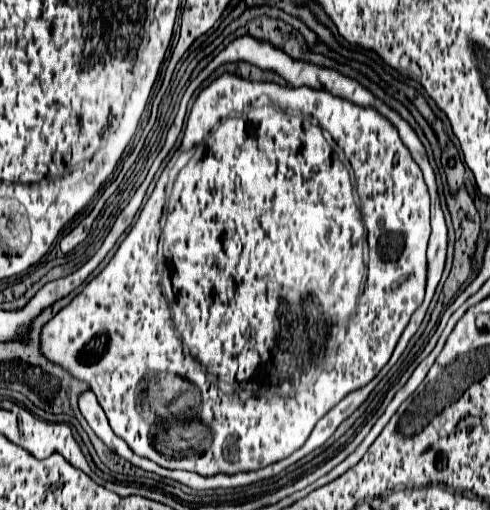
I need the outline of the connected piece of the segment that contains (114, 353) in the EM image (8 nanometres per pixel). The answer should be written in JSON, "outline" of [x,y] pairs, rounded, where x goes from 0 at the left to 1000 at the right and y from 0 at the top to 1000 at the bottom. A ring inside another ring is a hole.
{"outline":[[[461,139],[461,143],[453,143],[453,147],[449,147],[449,151],[441,151],[441,155],[437,155],[437,159],[433,159],[433,163],[429,163],[429,167],[424,167],[424,171],[416,171],[416,175],[412,175],[412,178],[408,178],[408,186],[404,186],[404,190],[400,190],[400,198],[396,198],[396,206],[392,206],[392,222],[388,222],[388,229],[384,229],[384,241],[380,241],[380,257],[376,257],[376,273],[371,273],[371,278],[369,278],[369,284],[367,284],[367,288],[365,288],[365,290],[363,290],[363,294],[361,294],[361,296],[359,296],[359,298],[357,298],[357,300],[355,300],[355,302],[353,302],[353,306],[351,306],[351,308],[349,308],[349,312],[347,312],[347,314],[345,314],[345,316],[343,316],[343,320],[341,320],[341,324],[339,324],[339,327],[337,327],[337,331],[335,331],[335,333],[333,333],[333,337],[331,337],[331,341],[329,341],[329,343],[327,343],[327,349],[324,349],[324,353],[322,353],[322,357],[320,357],[320,359],[318,359],[318,365],[316,365],[316,369],[314,369],[314,373],[312,373],[312,376],[310,376],[310,382],[306,382],[306,390],[302,390],[302,394],[298,394],[298,402],[294,402],[294,410],[290,410],[290,414],[286,414],[286,422],[284,422],[284,425],[282,425],[282,433],[278,433],[278,435],[276,435],[276,437],[273,437],[273,439],[271,439],[271,441],[269,441],[269,445],[267,445],[267,451],[265,451],[265,457],[261,457],[261,461],[257,461],[257,469],[253,469],[253,473],[249,473],[249,476],[245,476],[245,484],[241,484],[241,492],[237,492],[237,496],[233,496],[233,504],[229,504],[229,512],[224,512],[224,516],[220,516],[220,520],[216,520],[216,524],[212,524],[212,527],[208,527],[208,531],[204,531],[204,535],[200,535],[200,539],[196,539],[196,543],[192,543],[192,547],[188,547],[188,551],[184,551],[184,555],[180,555],[180,559],[176,559],[176,563],[171,563],[171,567],[167,567],[167,571],[163,571],[163,575],[159,575],[159,578],[155,578],[155,582],[151,582],[151,586],[147,586],[147,590],[143,590],[143,594],[139,594],[139,598],[135,598],[135,602],[131,602],[131,606],[122,606],[122,610],[118,610],[118,614],[114,614],[114,618],[110,618],[110,622],[106,622],[106,625],[102,625],[102,629],[98,629],[98,633],[94,633],[94,637],[90,637],[90,641],[86,641],[86,653],[82,653],[82,692],[86,692],[86,696],[90,696],[90,700],[94,700],[94,704],[102,704],[102,708],[106,708],[106,712],[110,712],[110,716],[122,716],[122,720],[127,720],[127,724],[131,724],[131,727],[135,727],[135,731],[139,731],[139,735],[147,735],[147,739],[151,739],[151,743],[159,743],[159,747],[171,747],[171,751],[176,751],[176,755],[180,755],[180,759],[184,759],[184,767],[192,767],[192,775],[196,775],[196,778],[200,778],[200,790],[204,790],[204,798],[208,798],[208,802],[212,802],[212,810],[216,810],[216,818],[220,818],[220,825],[224,825],[224,837],[229,837],[229,845],[233,845],[233,849],[237,849],[237,853],[241,853],[241,857],[245,857],[245,861],[253,861],[253,865],[257,865],[257,869],[261,869],[261,876],[265,876],[265,880],[273,880],[273,888],[278,888],[278,892],[290,892],[290,896],[298,896],[298,900],[310,900],[310,904],[314,904],[314,908],[322,908],[322,912],[327,912],[327,916],[339,916],[339,920],[376,920],[376,924],[396,924],[396,927],[408,927],[408,931],[416,931],[416,935],[437,935],[437,931],[445,931],[445,927],[457,927],[457,931],[482,931],[482,927],[498,927],[498,924],[527,924],[527,920],[539,920],[539,916],[547,916],[547,912],[555,912],[555,908],[563,908],[563,904],[571,904],[571,900],[580,900],[580,896],[588,896],[588,892],[596,892],[596,888],[600,888],[600,884],[604,884],[604,880],[612,880],[612,876],[616,876],[616,873],[620,873],[620,865],[624,865],[624,861],[629,861],[629,857],[633,857],[633,849],[637,849],[637,841],[641,841],[641,837],[645,837],[645,825],[653,825],[653,818],[661,818],[661,814],[665,814],[665,810],[669,810],[669,806],[673,806],[673,802],[678,802],[678,798],[682,798],[682,794],[690,794],[690,786],[698,786],[698,782],[702,782],[702,778],[706,778],[706,775],[710,775],[710,771],[718,771],[718,767],[727,767],[727,763],[739,763],[739,759],[743,759],[743,755],[751,755],[751,751],[755,751],[755,747],[759,747],[759,743],[763,743],[763,739],[767,739],[767,735],[771,735],[771,731],[776,731],[776,724],[780,724],[780,720],[784,720],[784,716],[788,716],[788,712],[792,712],[792,704],[796,704],[796,700],[800,700],[800,684],[804,684],[804,680],[808,680],[808,669],[812,669],[812,665],[816,665],[816,657],[820,657],[820,649],[824,649],[824,645],[829,645],[829,637],[833,637],[833,629],[837,629],[837,622],[841,622],[841,614],[845,614],[845,610],[849,610],[849,606],[853,606],[853,602],[857,602],[857,598],[861,598],[861,590],[865,590],[865,551],[869,551],[869,524],[873,524],[873,512],[869,512],[869,488],[873,488],[873,469],[878,469],[878,457],[882,457],[882,453],[878,453],[878,386],[873,386],[873,367],[869,367],[869,363],[865,363],[865,347],[861,347],[861,339],[857,339],[857,327],[853,327],[853,324],[849,324],[849,316],[841,316],[841,304],[837,304],[837,296],[833,296],[833,288],[829,288],[829,284],[824,284],[824,280],[820,280],[820,276],[816,276],[816,265],[812,265],[812,253],[808,253],[808,249],[804,249],[804,245],[800,245],[800,241],[796,241],[796,237],[792,237],[792,233],[788,233],[788,229],[776,229],[776,222],[771,222],[771,218],[767,218],[767,214],[759,214],[759,210],[735,210],[735,206],[722,206],[722,202],[718,202],[718,198],[702,198],[702,194],[698,194],[698,190],[686,190],[686,186],[678,186],[678,182],[669,182],[669,178],[665,178],[665,175],[629,175],[629,171],[592,171],[592,167],[567,167],[567,163],[559,163],[559,159],[510,159],[510,155],[498,155],[498,151],[486,151],[486,147],[478,147],[478,143],[465,143],[465,139]],[[661,257],[667,257],[667,259],[669,259],[669,261],[671,261],[671,263],[673,263],[673,265],[678,265],[678,269],[682,269],[682,276],[686,276],[686,280],[690,280],[690,284],[694,284],[694,288],[698,288],[698,292],[702,292],[702,300],[706,300],[706,308],[710,308],[710,316],[714,316],[714,324],[718,324],[718,335],[722,335],[722,343],[727,343],[727,355],[731,355],[731,371],[727,371],[727,375],[731,375],[731,394],[729,394],[729,398],[727,398],[727,390],[722,390],[722,367],[718,367],[718,355],[714,355],[714,347],[710,347],[710,331],[706,331],[706,327],[702,327],[702,320],[698,320],[698,316],[694,316],[694,312],[686,312],[686,308],[682,308],[682,296],[678,296],[678,288],[676,288],[676,284],[673,284],[673,280],[669,280],[669,276],[667,276],[667,275],[665,275],[665,271],[663,271],[663,269],[661,269],[661,261],[659,261],[659,259],[661,259]],[[337,333],[339,333],[339,335],[341,335],[341,337],[343,337],[343,357],[341,357],[341,363],[339,363],[339,359],[335,359],[335,339],[333,339],[333,337],[335,337],[335,335],[337,335]],[[363,735],[367,735],[367,739],[380,739],[380,743],[384,743],[384,747],[388,747],[388,749],[390,749],[390,751],[396,751],[396,755],[400,755],[400,759],[408,759],[408,767],[412,767],[412,778],[410,778],[410,794],[412,794],[412,806],[408,806],[408,810],[412,810],[412,814],[408,814],[408,818],[404,818],[404,829],[408,829],[408,833],[404,833],[404,829],[400,829],[400,825],[396,825],[396,822],[392,822],[392,825],[388,825],[388,829],[371,829],[371,841],[367,841],[367,865],[351,865],[351,873],[335,873],[335,876],[327,876],[327,884],[322,884],[322,880],[318,880],[318,865],[314,865],[314,861],[310,861],[310,849],[306,849],[306,833],[302,833],[302,829],[298,829],[298,825],[294,825],[294,818],[290,818],[290,814],[286,814],[286,810],[282,810],[282,798],[286,798],[286,786],[290,786],[290,771],[286,771],[286,767],[290,767],[290,759],[286,759],[286,751],[290,751],[290,743],[294,743],[294,747],[363,747],[363,743],[359,743],[359,739],[363,739]],[[510,765],[512,765],[512,769],[514,769],[514,771],[516,771],[516,775],[514,775],[514,778],[518,778],[518,786],[522,786],[522,790],[518,790],[518,794],[527,794],[527,798],[518,798],[518,806],[510,806],[510,798],[506,798],[506,786],[502,786],[502,790],[498,790],[498,786],[490,786],[490,771],[492,771],[492,767],[506,767],[506,771],[510,771]]]}

